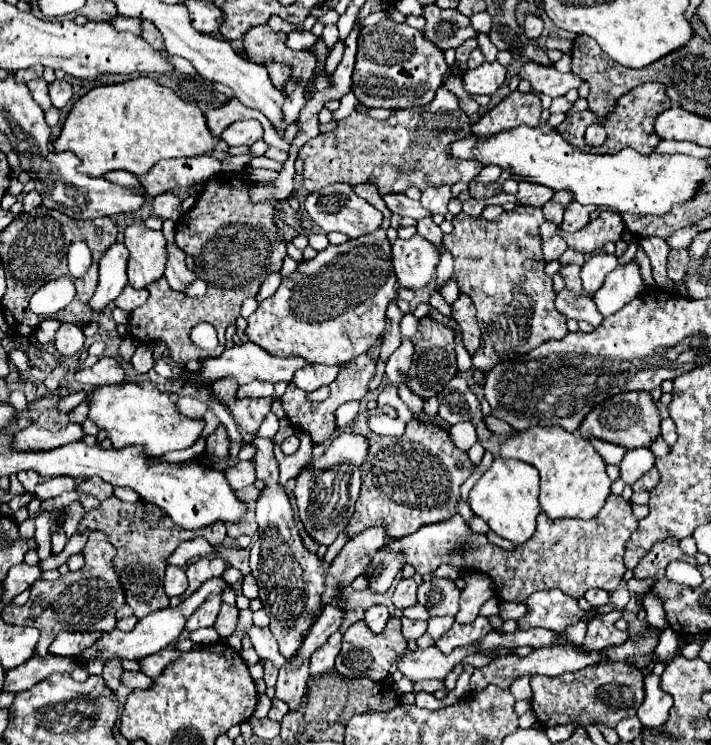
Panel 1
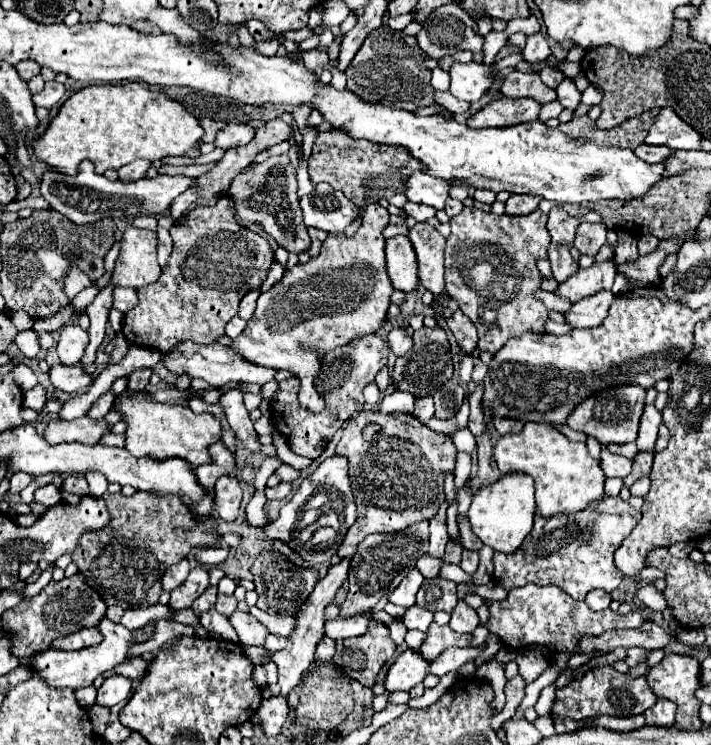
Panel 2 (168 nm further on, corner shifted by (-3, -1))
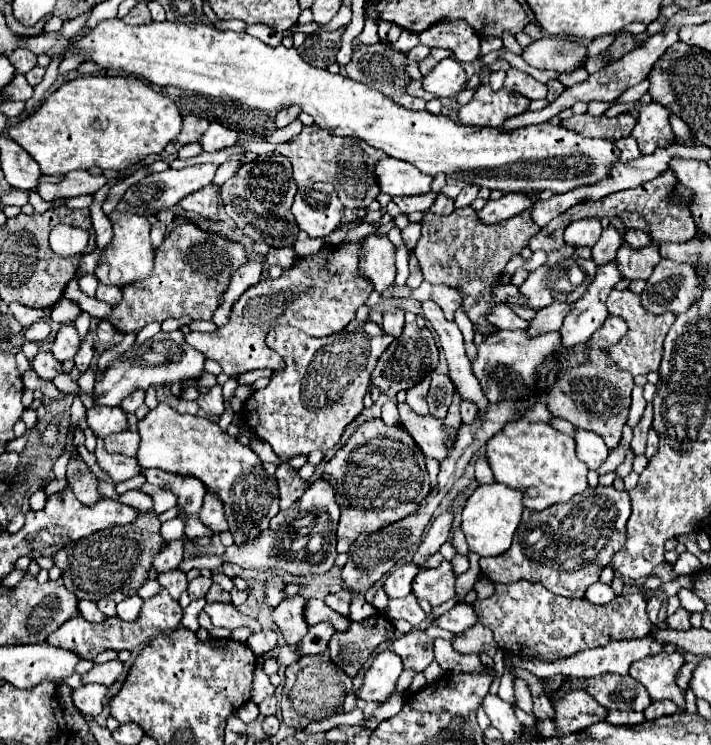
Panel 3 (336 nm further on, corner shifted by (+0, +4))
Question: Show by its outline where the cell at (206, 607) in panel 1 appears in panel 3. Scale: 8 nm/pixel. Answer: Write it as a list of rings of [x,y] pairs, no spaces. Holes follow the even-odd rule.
[[[204,576],[194,578],[194,580],[190,582],[190,586],[188,586],[188,596],[190,596],[190,600],[200,600],[200,598],[204,598],[210,586],[212,586],[212,580],[210,580],[210,578],[204,578]]]

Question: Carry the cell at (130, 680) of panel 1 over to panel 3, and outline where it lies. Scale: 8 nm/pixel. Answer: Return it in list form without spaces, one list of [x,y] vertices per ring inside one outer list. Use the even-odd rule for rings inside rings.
[[[84,684],[72,694],[72,698],[82,714],[98,716],[104,708],[104,700],[108,698],[108,688],[104,688],[102,684]]]

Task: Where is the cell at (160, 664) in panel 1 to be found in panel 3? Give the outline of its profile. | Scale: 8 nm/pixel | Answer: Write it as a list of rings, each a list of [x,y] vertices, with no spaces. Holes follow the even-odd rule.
[[[112,660],[112,662],[106,662],[106,664],[98,664],[94,666],[88,674],[82,676],[84,684],[88,682],[98,682],[98,684],[104,684],[104,686],[112,686],[114,682],[118,682],[124,674],[124,662],[120,660]]]

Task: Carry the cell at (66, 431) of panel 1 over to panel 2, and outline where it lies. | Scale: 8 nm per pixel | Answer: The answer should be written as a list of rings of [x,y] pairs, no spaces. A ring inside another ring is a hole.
[[[87,415],[85,417],[79,417],[79,419],[73,419],[73,421],[61,421],[61,419],[55,419],[53,423],[47,425],[45,429],[45,439],[47,443],[87,443],[87,445],[95,445],[101,441],[101,437],[105,433],[111,433],[111,425],[101,419],[101,421],[93,421],[89,419]]]

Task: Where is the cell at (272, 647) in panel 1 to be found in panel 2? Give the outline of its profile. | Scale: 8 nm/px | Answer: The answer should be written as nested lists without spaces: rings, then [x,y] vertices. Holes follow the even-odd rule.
[[[235,611],[227,617],[227,621],[231,623],[231,627],[237,631],[241,645],[251,647],[251,645],[263,645],[265,637],[269,635],[267,627],[261,625],[251,613],[243,613],[243,611]]]

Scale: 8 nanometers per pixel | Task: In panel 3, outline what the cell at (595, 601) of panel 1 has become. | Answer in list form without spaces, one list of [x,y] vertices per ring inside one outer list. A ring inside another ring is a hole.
[[[596,582],[596,584],[592,584],[592,586],[588,588],[586,598],[588,598],[592,604],[608,604],[608,602],[612,602],[612,600],[616,598],[616,594],[612,592],[610,586],[606,586],[606,584],[602,584],[602,582]]]

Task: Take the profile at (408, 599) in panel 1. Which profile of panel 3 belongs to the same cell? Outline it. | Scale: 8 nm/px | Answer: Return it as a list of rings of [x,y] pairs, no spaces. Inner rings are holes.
[[[412,562],[394,570],[384,582],[384,592],[388,594],[388,598],[408,596],[412,592],[412,580],[416,578],[418,572],[420,572],[420,568],[416,568],[416,564],[412,564]]]

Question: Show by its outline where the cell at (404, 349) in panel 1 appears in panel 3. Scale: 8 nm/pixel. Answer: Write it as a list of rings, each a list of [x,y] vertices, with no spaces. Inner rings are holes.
[[[400,308],[388,310],[384,314],[384,322],[382,322],[382,330],[392,334],[394,338],[400,338],[400,332],[404,330],[404,312]]]

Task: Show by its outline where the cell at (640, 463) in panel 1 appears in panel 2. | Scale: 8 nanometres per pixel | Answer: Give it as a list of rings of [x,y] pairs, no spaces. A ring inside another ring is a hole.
[[[601,445],[601,461],[599,461],[605,477],[627,477],[631,473],[631,459],[625,459],[621,455],[613,455],[607,451],[605,445]]]

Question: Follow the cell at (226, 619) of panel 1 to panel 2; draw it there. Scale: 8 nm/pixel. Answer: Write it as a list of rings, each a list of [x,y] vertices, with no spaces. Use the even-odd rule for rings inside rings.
[[[219,593],[217,601],[215,601],[215,609],[227,617],[237,609],[237,599],[233,595],[221,595]]]

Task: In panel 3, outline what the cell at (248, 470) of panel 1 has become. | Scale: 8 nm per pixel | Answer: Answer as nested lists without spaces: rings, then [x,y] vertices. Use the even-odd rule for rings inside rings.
[[[212,492],[204,496],[204,506],[202,506],[202,516],[200,518],[214,532],[228,530],[228,520],[224,520],[224,504],[220,504],[220,498]]]

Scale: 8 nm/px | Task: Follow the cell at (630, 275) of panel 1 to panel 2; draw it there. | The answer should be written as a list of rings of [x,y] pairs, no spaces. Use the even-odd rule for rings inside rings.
[[[603,291],[583,301],[577,301],[575,305],[571,305],[569,311],[563,313],[565,323],[571,327],[597,327],[601,325],[603,317],[607,317],[607,309],[613,299],[615,295],[611,291]]]

